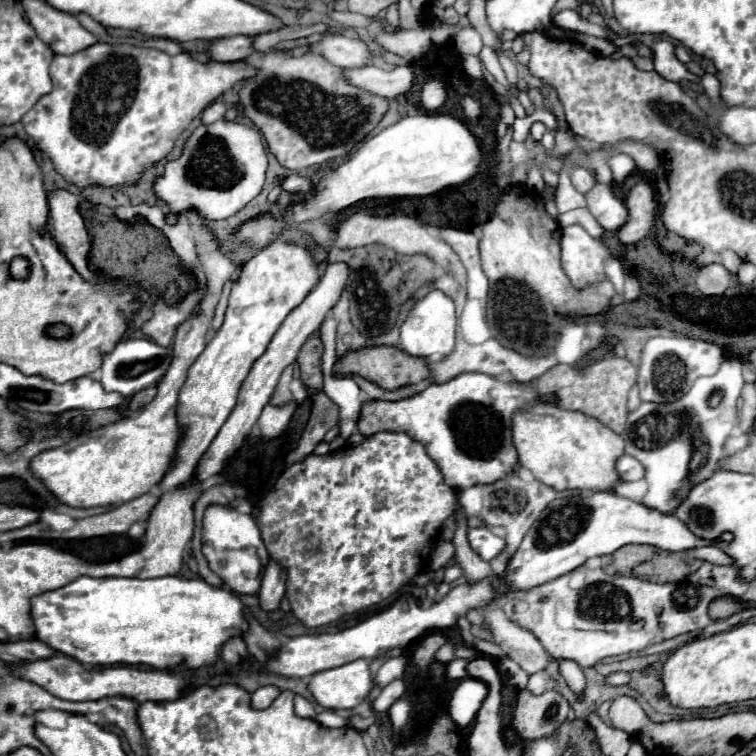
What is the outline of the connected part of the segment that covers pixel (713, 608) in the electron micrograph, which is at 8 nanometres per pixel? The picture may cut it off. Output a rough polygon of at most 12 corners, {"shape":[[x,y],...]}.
{"shape":[[729,596],[709,604],[713,620],[733,616],[745,608],[743,602]]}

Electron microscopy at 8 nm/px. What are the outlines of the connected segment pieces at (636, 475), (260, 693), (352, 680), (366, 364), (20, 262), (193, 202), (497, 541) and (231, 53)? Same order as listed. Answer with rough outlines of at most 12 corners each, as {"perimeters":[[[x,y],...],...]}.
{"perimeters":[[[627,454],[617,460],[623,480],[641,480],[643,464]],[[263,686],[253,692],[251,700],[257,710],[267,708],[277,696],[279,688]],[[365,660],[317,672],[309,690],[327,710],[359,706],[375,682]],[[393,346],[337,360],[337,376],[359,374],[385,390],[429,376],[421,358]],[[15,256],[9,264],[13,280],[27,280],[31,274],[25,256]],[[199,126],[155,192],[169,222],[237,214],[261,192],[267,150],[251,126]],[[485,526],[469,528],[469,544],[487,562],[505,540]],[[251,36],[211,42],[211,58],[237,62],[253,54]]]}

